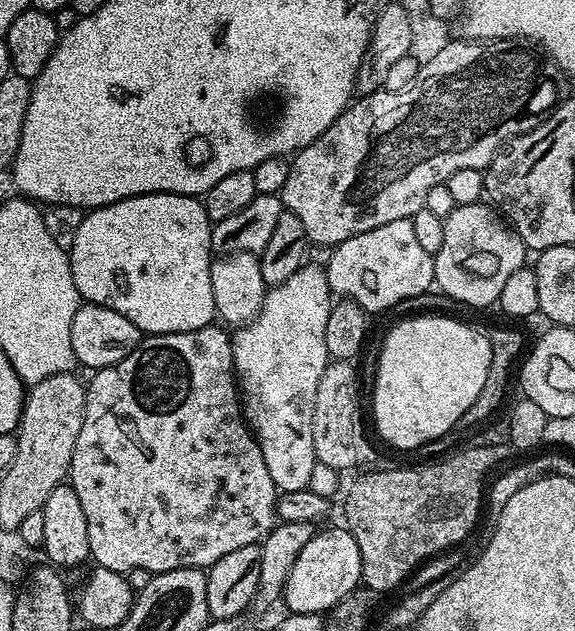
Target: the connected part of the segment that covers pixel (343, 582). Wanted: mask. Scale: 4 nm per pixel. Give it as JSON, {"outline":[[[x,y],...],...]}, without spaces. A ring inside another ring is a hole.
{"outline":[[[338,525],[331,531],[319,530],[300,549],[300,557],[296,557],[296,565],[292,565],[292,573],[288,573],[284,592],[285,610],[289,614],[333,612],[334,606],[348,593],[355,591],[362,583],[362,562],[360,561],[360,545],[356,545],[356,537]]]}

